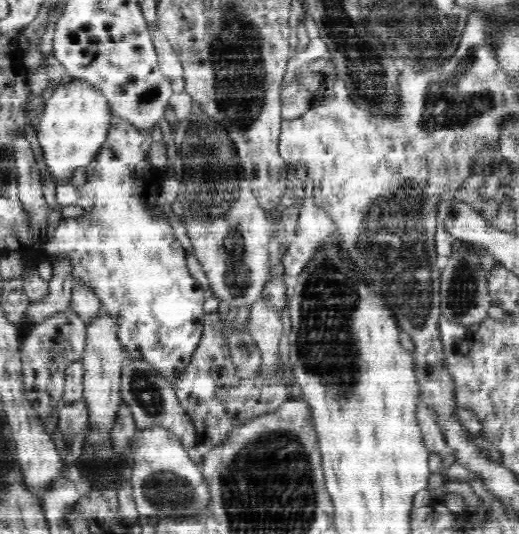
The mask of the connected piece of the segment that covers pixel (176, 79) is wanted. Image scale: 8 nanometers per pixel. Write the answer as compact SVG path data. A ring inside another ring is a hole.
M158 24L150 25L150 35L153 36L160 70L171 82L173 93L181 93L181 91L184 91L184 79L182 78L183 66L179 56L173 50L173 46L168 42L168 39L161 33Z

